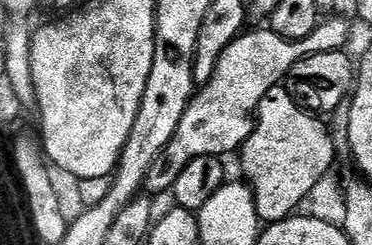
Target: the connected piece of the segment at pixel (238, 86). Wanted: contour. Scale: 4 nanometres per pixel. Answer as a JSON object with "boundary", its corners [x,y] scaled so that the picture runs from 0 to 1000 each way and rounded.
{"boundary":[[[868,82],[828,159],[804,167],[763,159],[720,110],[642,143],[597,212],[565,318],[511,400],[473,543],[398,682],[390,767],[414,788],[465,776],[473,731],[484,731],[484,698],[495,698],[516,649],[597,641],[626,608],[629,620],[648,612],[683,531],[699,404],[710,404],[726,363],[761,343],[769,302],[798,249],[815,249],[839,216],[892,216],[933,196],[930,147],[941,118],[925,90],[898,82]]]}

